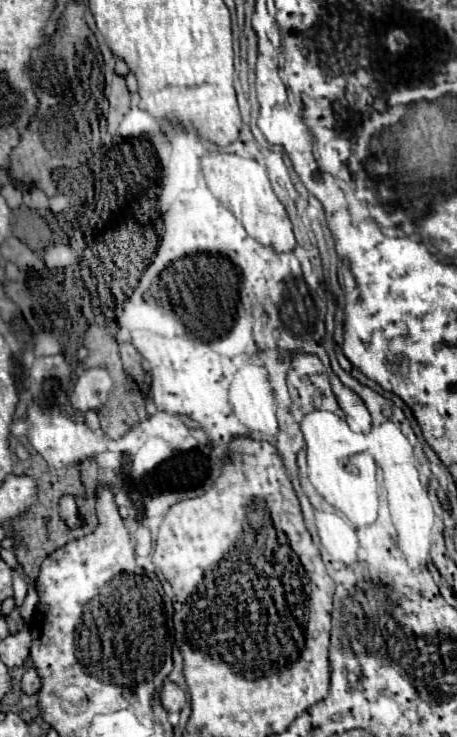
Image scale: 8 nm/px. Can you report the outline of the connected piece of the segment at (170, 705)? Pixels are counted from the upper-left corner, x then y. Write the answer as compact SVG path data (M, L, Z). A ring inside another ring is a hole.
M166 682L164 688L162 688L162 692L160 692L160 700L162 700L162 706L168 712L180 712L182 706L184 706L184 702L186 702L186 694L174 682Z

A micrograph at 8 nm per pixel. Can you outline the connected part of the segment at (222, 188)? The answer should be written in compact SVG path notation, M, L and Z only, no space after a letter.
M208 152L202 156L202 172L206 176L208 188L212 194L230 208L230 212L244 224L246 232L254 236L258 242L276 248L278 252L288 252L296 246L292 224L288 220L288 214L274 194L266 166L258 164L254 158L242 158L236 154L224 154L224 152Z

